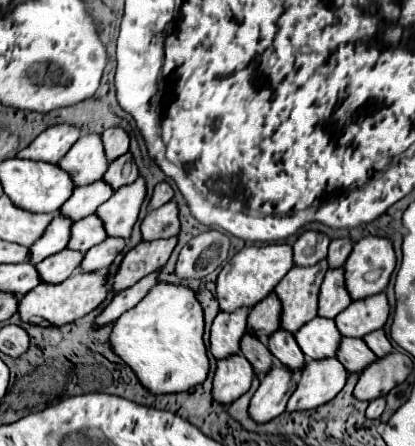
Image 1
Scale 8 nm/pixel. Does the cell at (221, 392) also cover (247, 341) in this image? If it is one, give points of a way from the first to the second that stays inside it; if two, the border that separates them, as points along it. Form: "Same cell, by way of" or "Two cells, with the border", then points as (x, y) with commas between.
Two cells, with the border (241, 353), (242, 356), (244, 356), (244, 358), (246, 358), (246, 360), (250, 362), (256, 378)

